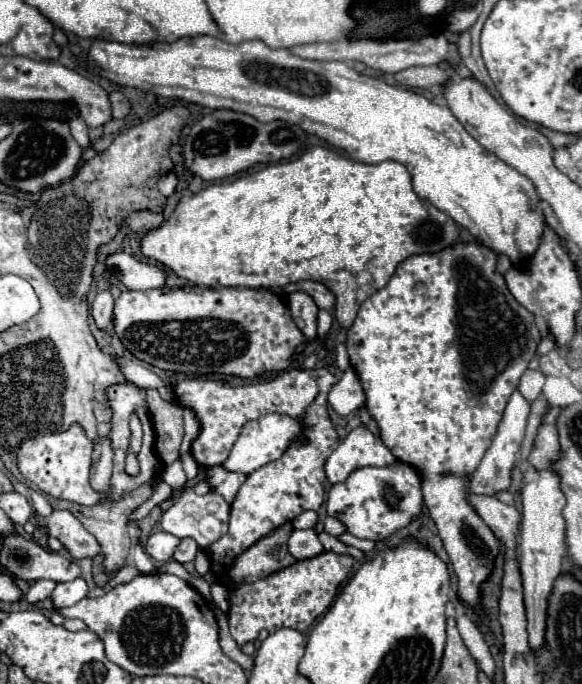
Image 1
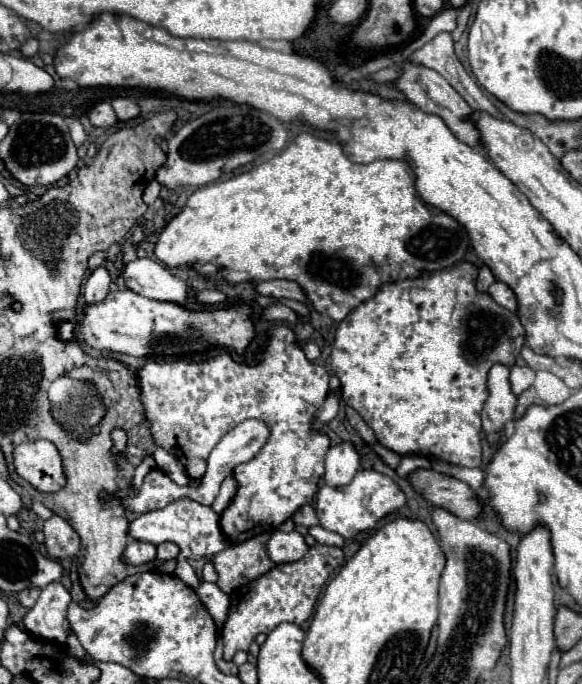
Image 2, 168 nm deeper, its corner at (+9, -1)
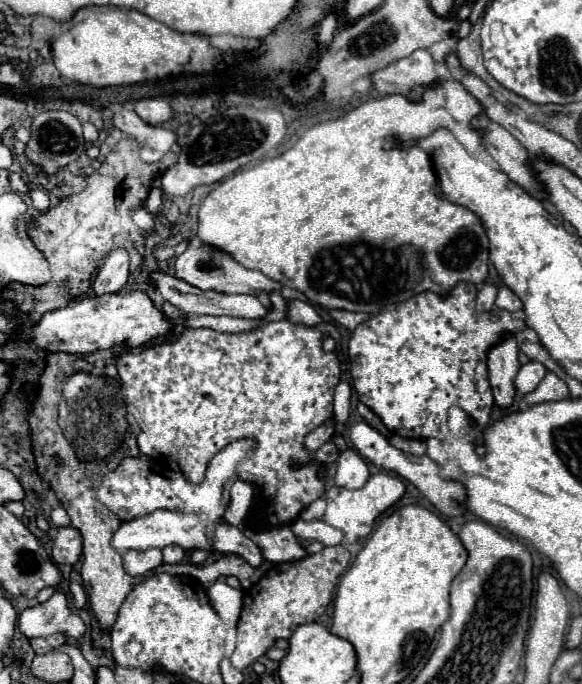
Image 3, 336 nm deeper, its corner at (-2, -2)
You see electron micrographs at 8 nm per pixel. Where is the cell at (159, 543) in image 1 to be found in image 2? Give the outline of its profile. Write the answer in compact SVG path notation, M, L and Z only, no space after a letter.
M143 540L129 542L129 546L123 552L123 560L127 564L137 564L137 566L153 562L155 556L157 556L157 546L149 544L149 542L143 542Z

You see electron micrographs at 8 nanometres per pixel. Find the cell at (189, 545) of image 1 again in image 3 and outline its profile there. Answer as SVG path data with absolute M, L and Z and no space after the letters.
M170 545L170 547L164 547L162 549L164 553L164 563L180 563L186 559L186 551L178 545Z

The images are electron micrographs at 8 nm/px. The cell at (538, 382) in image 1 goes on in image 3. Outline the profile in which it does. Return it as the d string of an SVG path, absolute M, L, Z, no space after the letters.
M528 361L526 365L520 367L516 379L514 379L514 387L518 393L526 395L530 391L534 391L538 387L538 383L542 381L542 377L546 375L546 367L538 361Z

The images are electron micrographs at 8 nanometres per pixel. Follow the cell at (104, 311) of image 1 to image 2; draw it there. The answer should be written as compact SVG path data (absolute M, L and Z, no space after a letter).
M97 268L89 276L89 280L83 286L83 298L85 298L87 306L99 304L105 300L107 292L109 292L109 282L111 282L111 278L109 278L107 268Z

